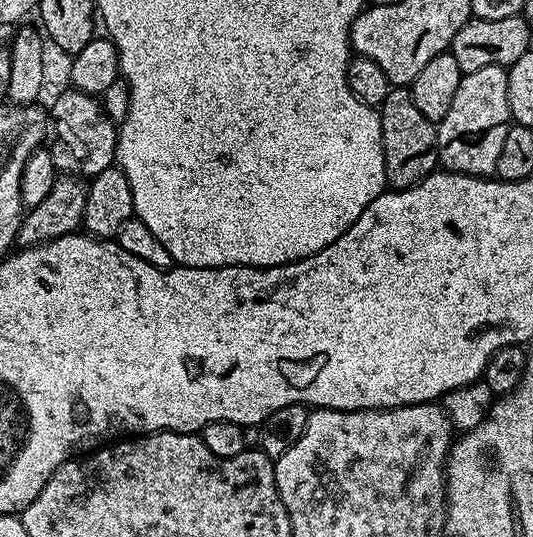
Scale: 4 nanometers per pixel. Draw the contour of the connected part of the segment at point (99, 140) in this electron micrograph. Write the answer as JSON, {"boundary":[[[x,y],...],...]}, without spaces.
{"boundary":[[[67,87],[49,108],[49,148],[55,168],[60,174],[90,179],[112,168],[116,164],[116,136],[116,122],[107,118],[107,112],[92,94]]]}

